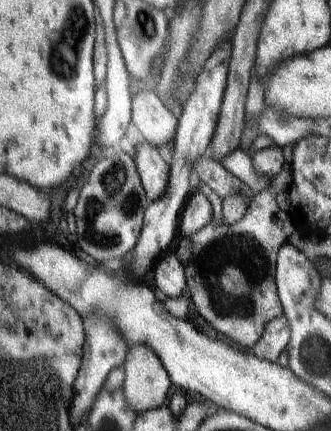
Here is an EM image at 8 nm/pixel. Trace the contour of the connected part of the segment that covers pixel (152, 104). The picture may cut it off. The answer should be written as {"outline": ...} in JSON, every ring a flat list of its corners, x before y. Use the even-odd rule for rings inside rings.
{"outline":[[144,89,136,92,131,97,131,122,136,125,140,134,150,145,166,145,174,138,174,132,177,128,177,118,172,111,161,102,161,99,151,90]]}

